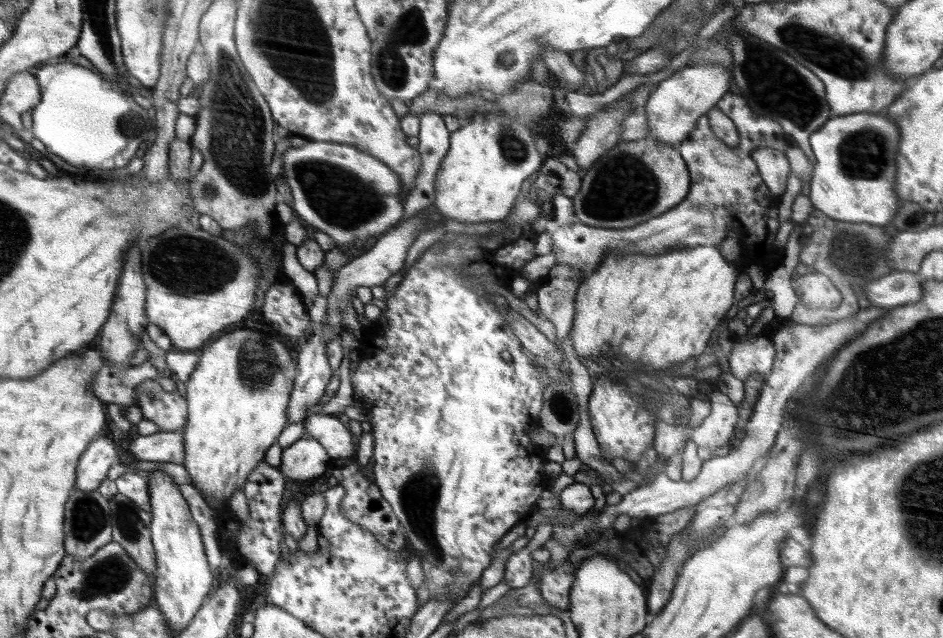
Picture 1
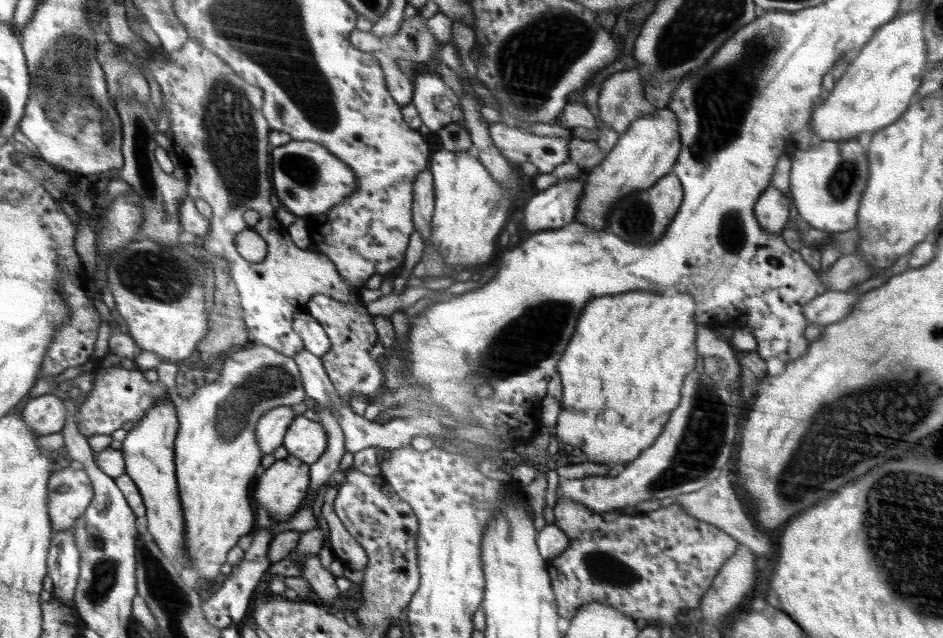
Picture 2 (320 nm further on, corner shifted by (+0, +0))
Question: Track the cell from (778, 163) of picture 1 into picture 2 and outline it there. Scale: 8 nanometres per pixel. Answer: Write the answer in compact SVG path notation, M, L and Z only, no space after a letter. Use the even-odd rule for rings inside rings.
M768 185L754 205L754 214L760 228L769 234L781 235L789 220L790 204L790 197Z

